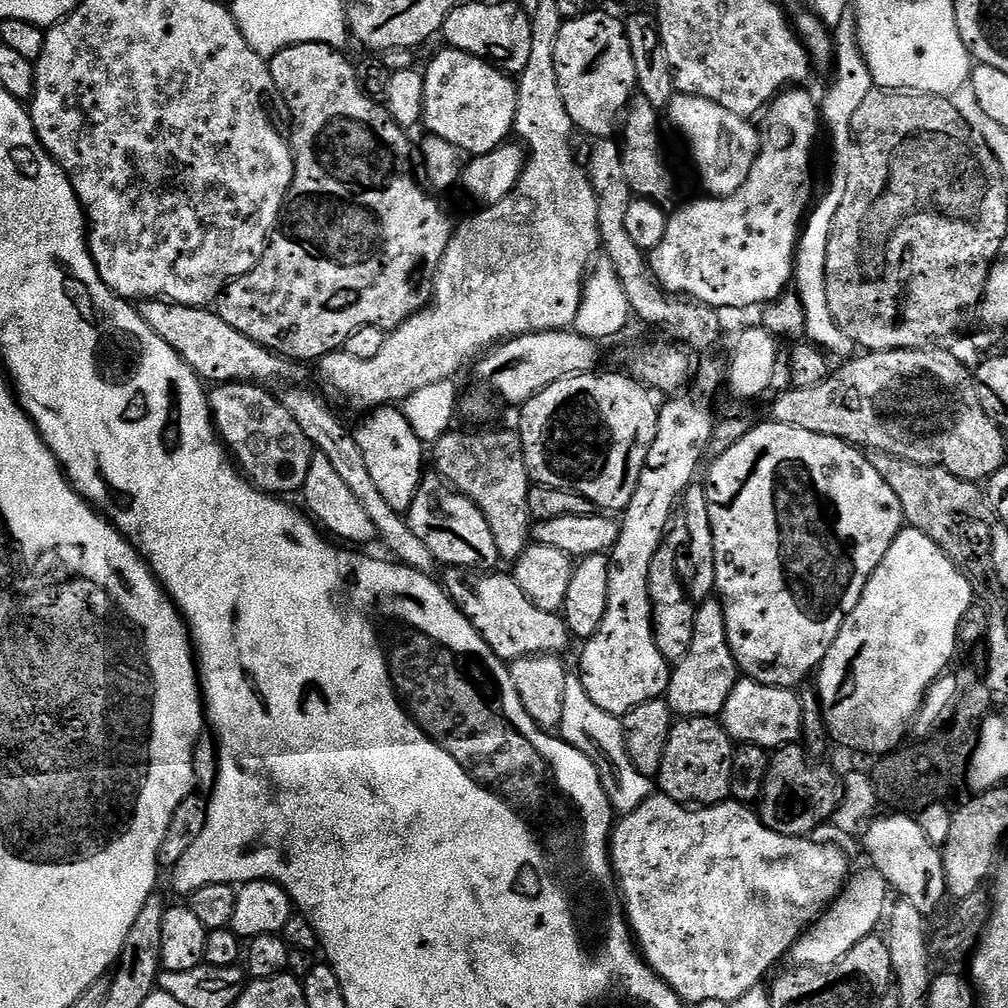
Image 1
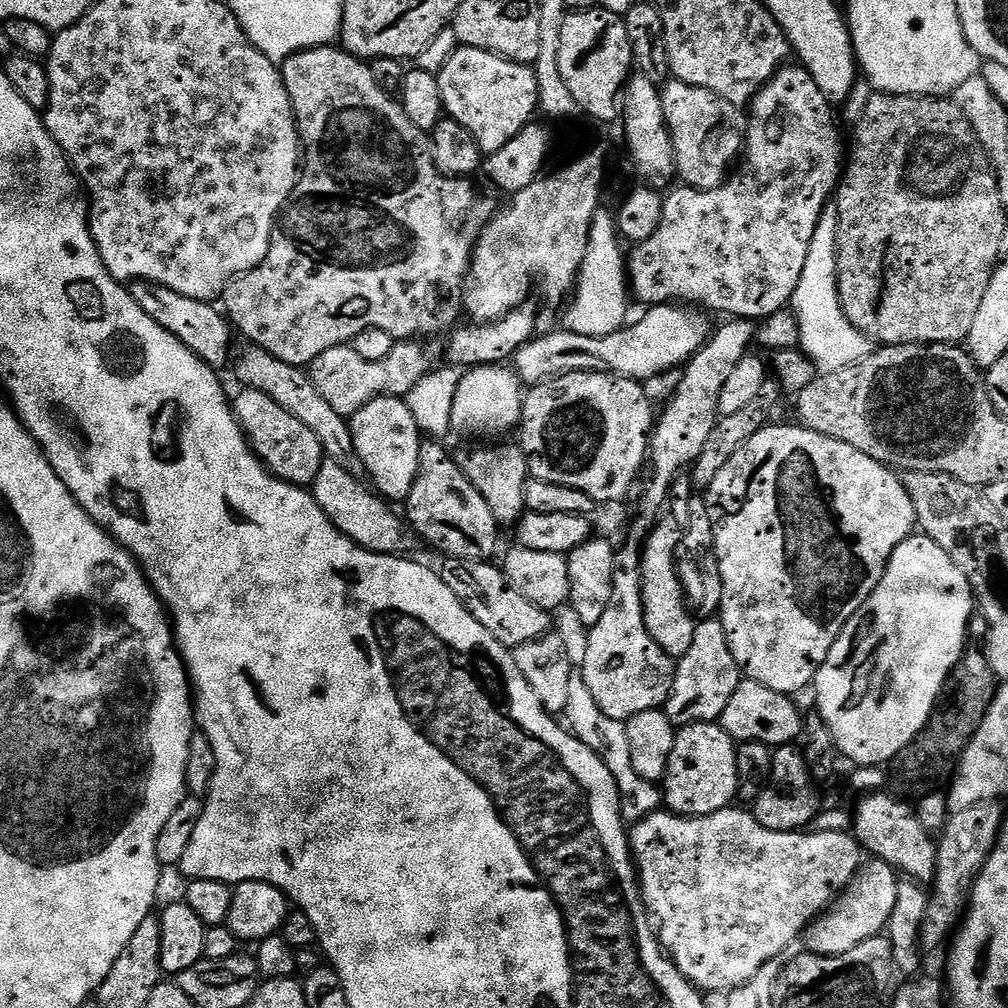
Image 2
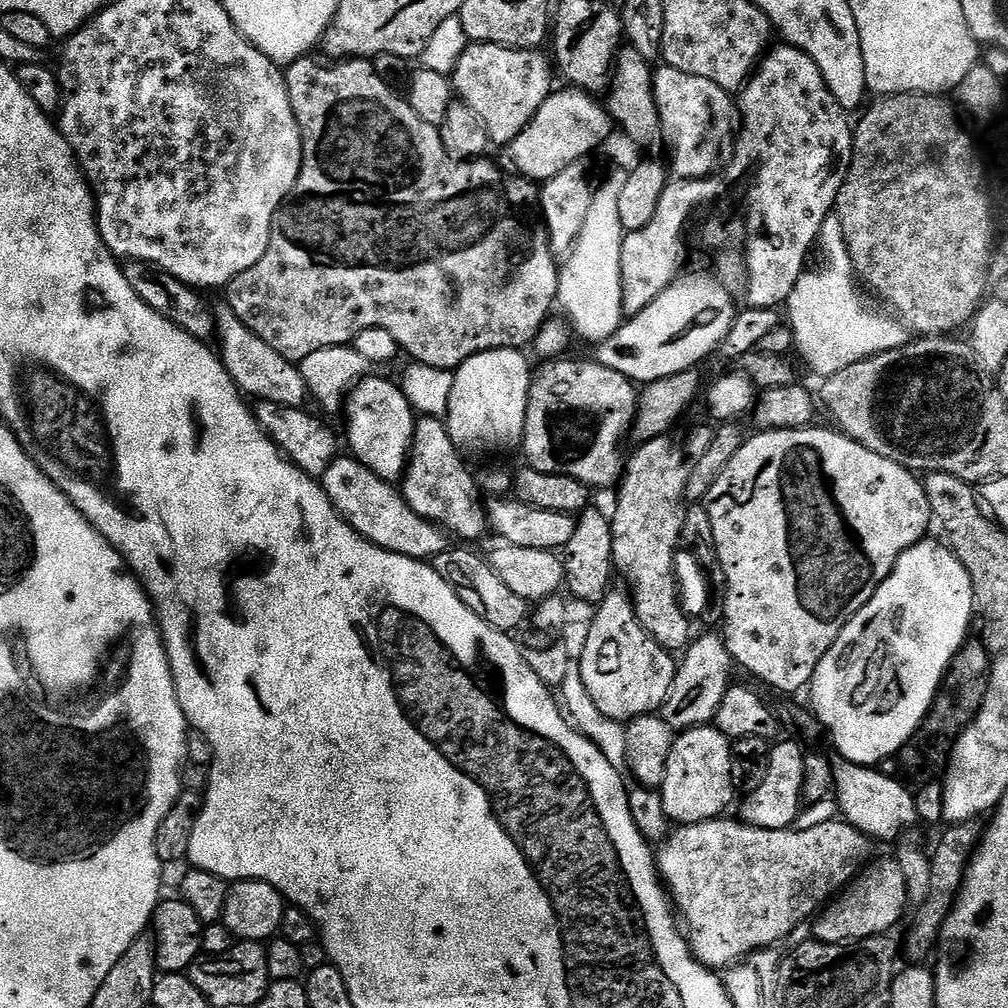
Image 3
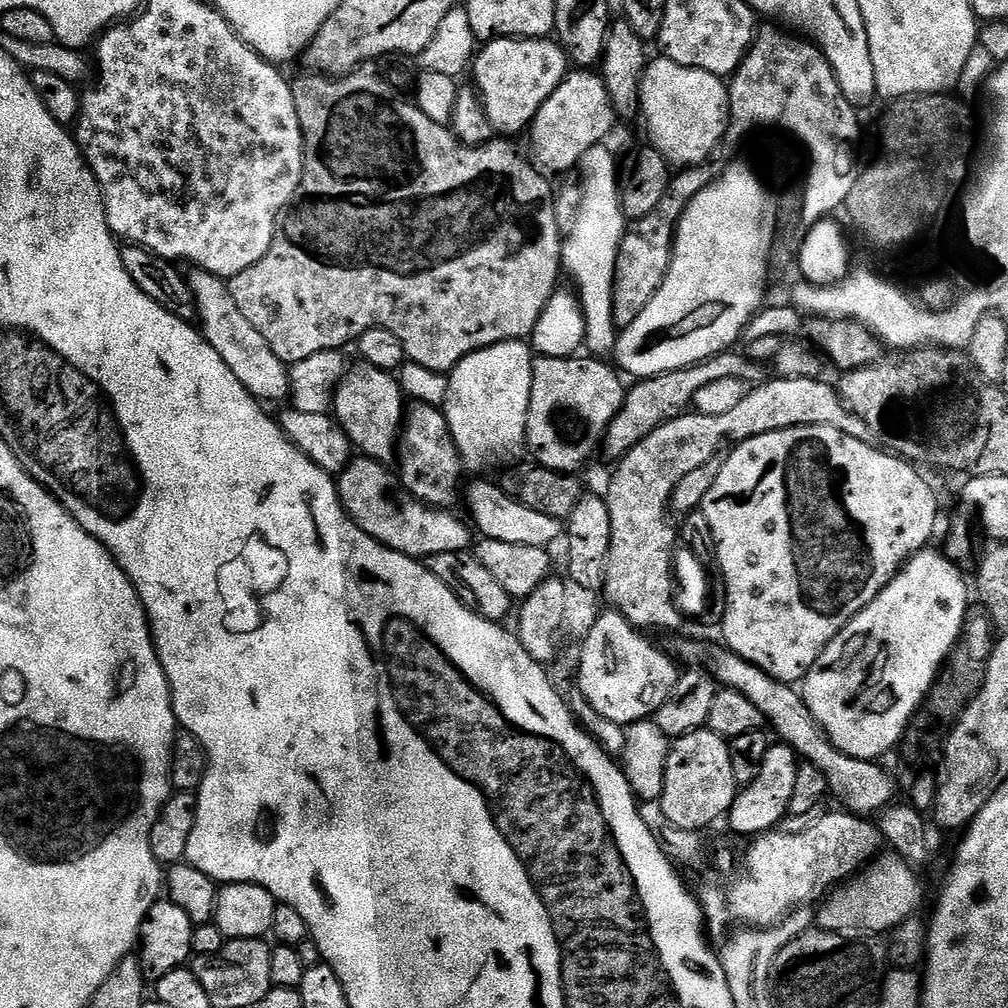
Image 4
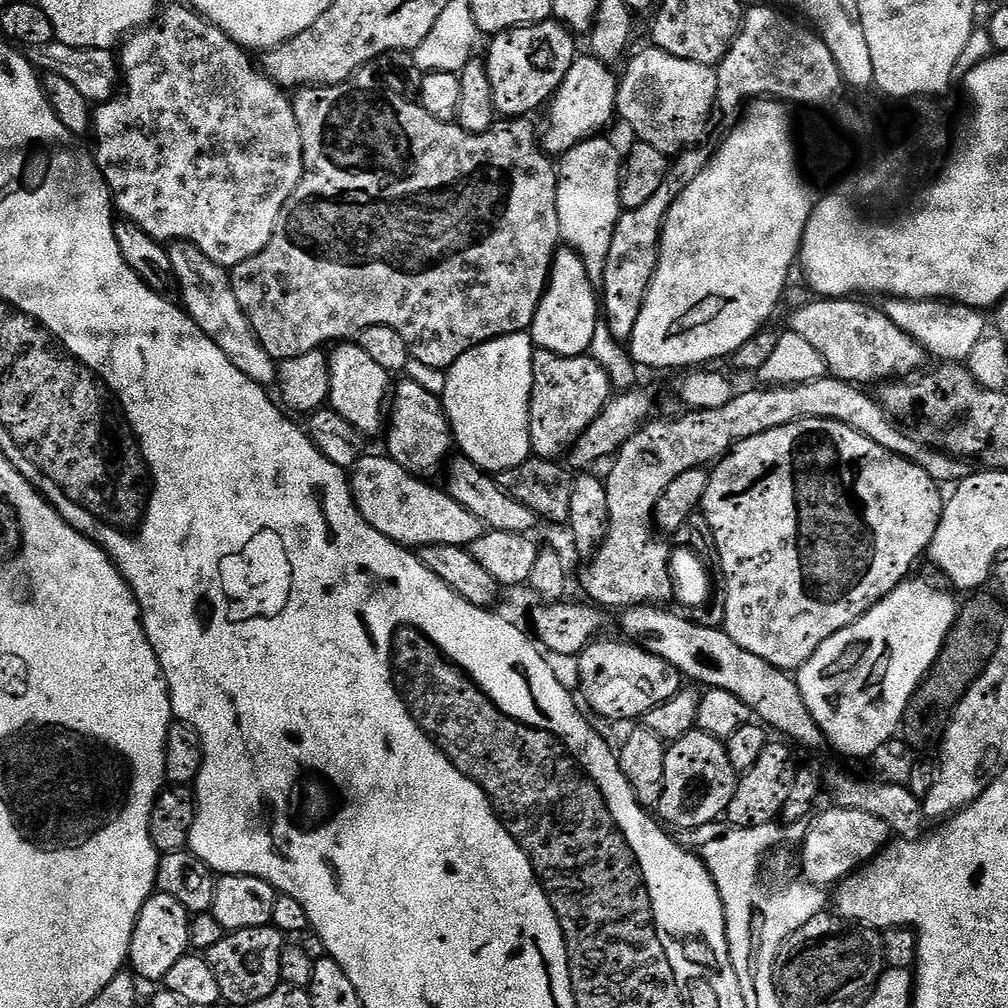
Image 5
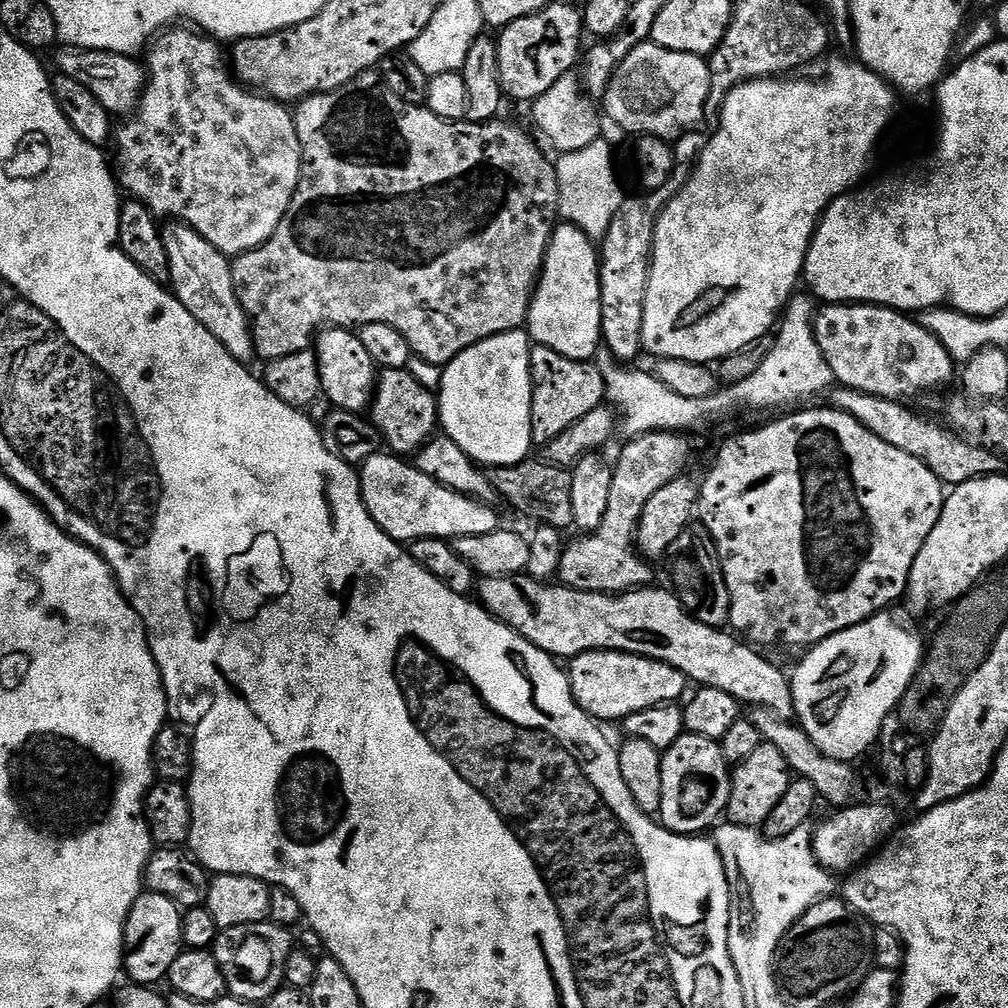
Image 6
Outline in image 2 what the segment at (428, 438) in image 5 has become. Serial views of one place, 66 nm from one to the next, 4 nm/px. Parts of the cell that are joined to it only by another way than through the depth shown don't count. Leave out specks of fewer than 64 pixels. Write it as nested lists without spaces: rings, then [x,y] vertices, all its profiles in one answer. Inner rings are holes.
[[[424,442],[420,445],[418,474],[406,501],[407,523],[415,535],[417,532],[422,539],[428,540],[430,547],[445,552],[445,557],[491,561],[496,552],[496,543],[500,540],[496,533],[498,525],[494,510],[490,510],[486,498],[474,490],[459,463],[454,458],[448,458],[448,452],[442,445],[440,442]]]

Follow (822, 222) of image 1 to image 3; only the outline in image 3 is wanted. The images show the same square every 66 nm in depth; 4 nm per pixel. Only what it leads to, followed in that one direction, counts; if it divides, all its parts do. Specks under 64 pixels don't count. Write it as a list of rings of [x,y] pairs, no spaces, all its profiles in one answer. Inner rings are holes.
[[[834,212],[822,224],[818,250],[823,258],[820,267],[802,273],[787,300],[786,310],[795,351],[818,379],[825,380],[869,356],[901,348],[909,343],[910,333],[897,317],[878,312],[862,300],[842,222]]]

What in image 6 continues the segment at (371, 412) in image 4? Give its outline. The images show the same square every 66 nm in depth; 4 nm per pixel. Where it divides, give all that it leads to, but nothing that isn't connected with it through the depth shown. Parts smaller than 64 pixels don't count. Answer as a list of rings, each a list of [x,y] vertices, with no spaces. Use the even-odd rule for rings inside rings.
[[[327,327],[317,335],[314,351],[318,358],[323,399],[328,399],[331,407],[341,412],[367,413],[372,403],[378,369],[366,346],[362,346],[359,335],[346,328]]]

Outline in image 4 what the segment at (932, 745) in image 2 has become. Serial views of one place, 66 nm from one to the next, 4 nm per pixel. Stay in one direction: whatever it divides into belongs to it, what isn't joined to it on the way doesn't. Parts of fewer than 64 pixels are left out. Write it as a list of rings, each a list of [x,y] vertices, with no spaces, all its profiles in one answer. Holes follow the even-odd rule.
[[[972,614],[965,619],[956,647],[944,661],[940,675],[932,683],[932,689],[924,697],[923,704],[904,732],[902,741],[904,756],[910,763],[917,764],[917,769],[928,770],[943,761],[944,746],[948,743],[948,735],[952,732],[952,727],[960,721],[960,715],[968,709],[968,703],[977,696],[984,684],[988,660],[992,657],[994,647],[994,635],[992,636],[994,625],[991,616],[979,615]]]

